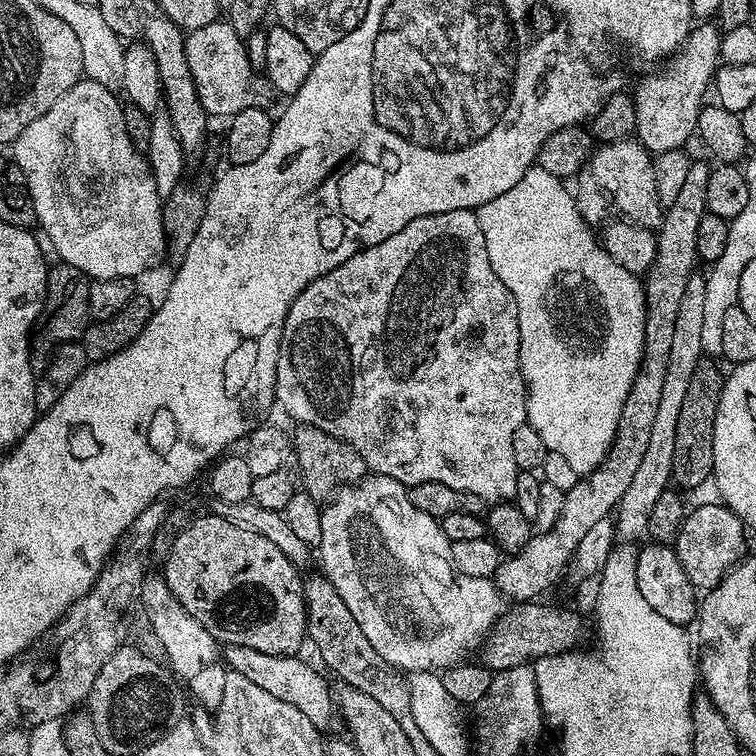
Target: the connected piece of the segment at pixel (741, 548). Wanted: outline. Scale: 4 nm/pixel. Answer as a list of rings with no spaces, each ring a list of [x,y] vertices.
[[[723,503],[692,508],[685,515],[674,547],[682,568],[697,591],[705,592],[720,584],[725,573],[745,559],[748,550],[744,532],[746,533],[745,525]]]

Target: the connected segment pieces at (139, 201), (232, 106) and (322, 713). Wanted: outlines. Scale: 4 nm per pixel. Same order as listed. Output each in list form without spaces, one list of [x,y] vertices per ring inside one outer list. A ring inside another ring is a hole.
[[[81,78],[73,88],[66,90],[66,94],[62,94],[62,98],[58,98],[58,102],[54,102],[54,106],[50,106],[50,110],[46,110],[46,114],[34,118],[34,122],[30,122],[30,126],[26,126],[26,130],[22,130],[22,134],[18,134],[18,138],[13,140],[10,145],[11,159],[16,161],[28,183],[30,198],[34,202],[36,211],[36,224],[50,238],[53,253],[63,263],[82,270],[84,275],[92,280],[128,280],[133,278],[132,276],[140,276],[147,268],[154,267],[159,260],[162,260],[166,252],[164,208],[162,207],[162,198],[154,186],[152,167],[149,166],[145,153],[136,148],[134,142],[130,140],[126,124],[123,121],[121,97],[119,95],[116,97],[112,92],[115,91],[107,84],[99,84],[93,80]]]
[[[218,18],[210,22],[210,26],[198,26],[198,30],[185,35],[184,46],[186,66],[189,67],[190,78],[194,80],[196,100],[202,102],[202,110],[209,117],[231,118],[242,110],[253,107],[254,73],[248,61],[248,49],[231,24]]]
[[[227,645],[223,649],[223,662],[229,669],[237,671],[243,677],[250,679],[257,686],[262,686],[262,690],[272,694],[274,698],[282,698],[282,702],[290,702],[290,706],[298,706],[306,718],[315,728],[320,729],[321,733],[336,734],[342,728],[342,717],[334,703],[334,692],[328,684],[307,664],[300,660],[299,655],[294,656],[270,656],[262,654],[258,650],[250,650],[246,646]]]

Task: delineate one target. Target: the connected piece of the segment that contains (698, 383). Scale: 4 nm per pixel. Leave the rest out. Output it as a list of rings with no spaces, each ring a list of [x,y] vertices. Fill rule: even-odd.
[[[704,358],[694,368],[690,386],[687,387],[686,398],[678,415],[677,437],[674,438],[674,458],[671,479],[680,483],[684,490],[698,486],[698,482],[706,482],[712,475],[714,462],[714,418],[718,410],[718,398],[722,394],[725,373],[720,372],[719,363]]]

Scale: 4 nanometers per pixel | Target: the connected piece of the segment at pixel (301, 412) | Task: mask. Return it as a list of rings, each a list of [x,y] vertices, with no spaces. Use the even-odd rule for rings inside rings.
[[[471,208],[446,210],[442,214],[426,214],[422,218],[414,218],[414,222],[402,226],[402,230],[398,230],[398,234],[390,234],[390,238],[386,238],[386,242],[378,242],[374,246],[364,248],[358,254],[351,256],[346,262],[342,262],[342,266],[338,266],[334,270],[322,274],[314,282],[310,282],[310,286],[306,286],[294,298],[294,302],[286,314],[280,353],[278,354],[278,366],[276,367],[275,403],[279,407],[281,404],[296,419],[295,423],[297,425],[309,424],[318,430],[326,430],[326,434],[334,434],[334,438],[345,440],[351,448],[358,450],[358,454],[362,454],[362,458],[368,463],[369,469],[377,476],[389,476],[406,486],[433,480],[434,482],[442,482],[446,486],[454,486],[454,490],[466,490],[470,494],[478,494],[478,498],[482,498],[486,502],[511,501],[516,494],[516,477],[518,475],[518,469],[514,462],[514,430],[518,430],[518,426],[525,424],[528,418],[528,390],[524,386],[524,376],[520,373],[518,306],[514,302],[514,294],[510,294],[510,290],[506,290],[506,286],[498,278],[498,274],[494,274],[494,266],[490,266],[490,254],[486,254],[486,238],[482,238],[482,226],[478,222],[476,212]]]

